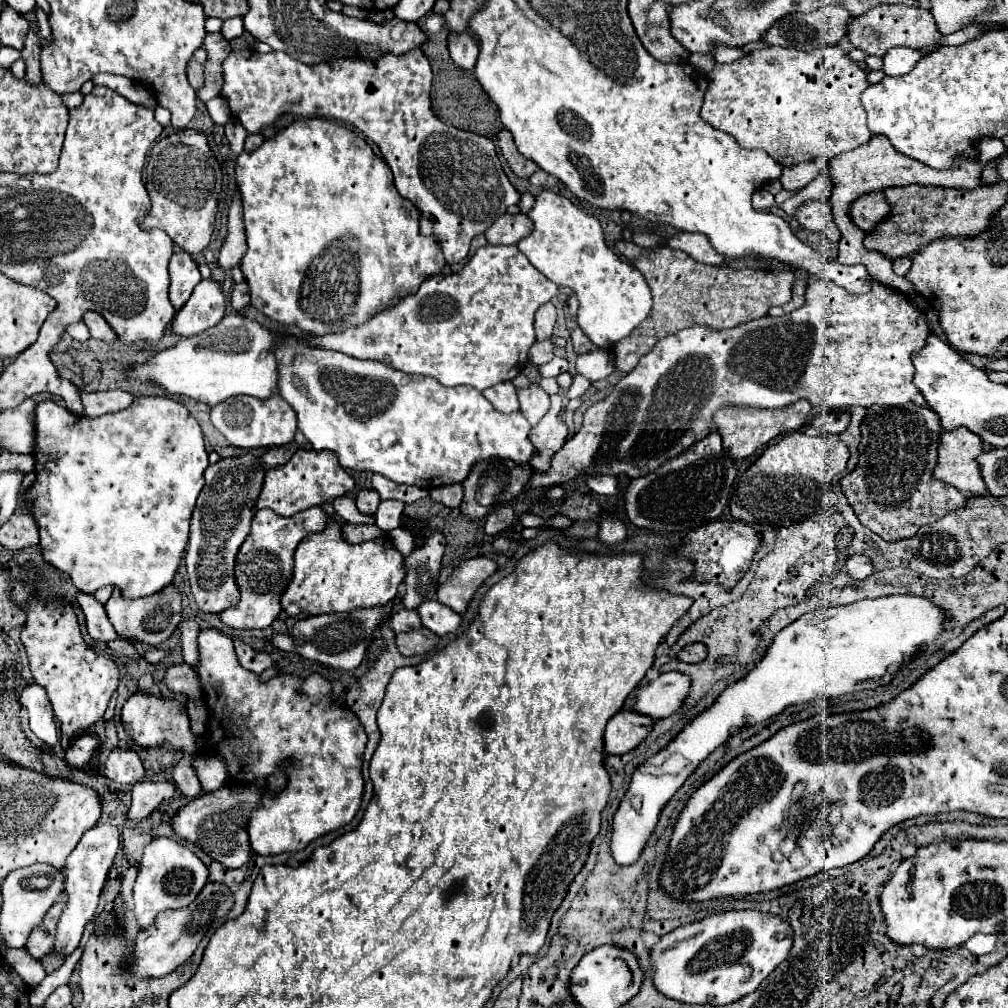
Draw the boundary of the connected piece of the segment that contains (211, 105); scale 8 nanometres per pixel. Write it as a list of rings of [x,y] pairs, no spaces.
[[[212,98],[212,100],[208,100],[206,102],[206,110],[208,110],[208,114],[210,114],[210,118],[212,118],[212,122],[214,124],[218,124],[218,126],[224,126],[228,120],[230,120],[230,110],[228,110],[228,104],[226,104],[226,100],[224,98]]]

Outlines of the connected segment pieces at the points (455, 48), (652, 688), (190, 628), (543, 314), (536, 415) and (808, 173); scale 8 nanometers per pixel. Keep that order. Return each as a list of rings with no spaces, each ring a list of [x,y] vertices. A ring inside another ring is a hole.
[[[452,34],[450,44],[450,58],[464,70],[472,70],[478,58],[478,44],[470,34]]]
[[[680,672],[660,674],[654,682],[640,686],[636,692],[634,712],[646,714],[654,720],[672,716],[690,692],[690,678]]]
[[[184,620],[180,624],[180,642],[182,642],[182,654],[184,654],[184,662],[188,666],[196,666],[198,658],[196,658],[196,636],[198,636],[200,628],[194,620]]]
[[[548,302],[544,306],[538,308],[536,312],[536,338],[538,340],[546,340],[546,338],[552,338],[552,328],[554,328],[554,322],[557,320],[556,308]]]
[[[528,386],[524,390],[518,390],[518,402],[520,402],[520,412],[524,418],[536,426],[540,418],[550,410],[550,398],[540,390],[540,386]]]
[[[814,158],[810,162],[788,166],[788,168],[782,170],[780,182],[786,190],[800,190],[808,182],[812,182],[818,174],[828,170],[828,166],[830,166],[830,160],[826,160],[826,158]]]

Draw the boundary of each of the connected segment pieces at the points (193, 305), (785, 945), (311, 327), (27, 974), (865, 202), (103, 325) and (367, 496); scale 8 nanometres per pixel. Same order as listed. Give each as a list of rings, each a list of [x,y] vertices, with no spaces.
[[[214,278],[202,280],[182,310],[176,312],[172,328],[180,336],[200,334],[224,318],[226,300],[220,288],[220,282]]]
[[[742,910],[742,912],[722,912],[700,922],[684,924],[666,936],[662,936],[650,948],[650,962],[652,962],[652,982],[660,994],[684,1002],[684,1004],[708,1004],[708,1006],[724,1006],[740,1000],[742,996],[754,992],[768,974],[786,960],[792,948],[792,928],[786,920],[756,912],[756,910]]]
[[[324,118],[294,120],[286,128],[276,130],[272,138],[264,140],[252,152],[242,152],[236,158],[236,182],[244,200],[244,224],[248,236],[248,252],[240,262],[240,268],[248,284],[251,305],[264,306],[265,316],[272,320],[283,324],[294,324],[302,332],[312,332],[312,334],[330,334],[330,332],[344,330],[346,326],[360,326],[368,318],[372,318],[372,314],[378,314],[380,310],[394,306],[400,298],[414,294],[426,278],[438,274],[446,266],[446,260],[440,250],[440,240],[436,236],[420,234],[420,212],[412,202],[404,200],[396,192],[392,182],[392,172],[386,166],[386,162],[372,152],[372,148],[366,144],[362,136],[358,136],[354,130],[346,128],[344,124],[336,124]]]
[[[18,948],[18,950],[8,950],[4,954],[6,962],[20,974],[20,978],[28,984],[28,986],[36,986],[44,980],[46,972],[42,968],[42,964],[38,960],[32,960],[30,954],[26,954],[24,948]]]
[[[868,192],[850,204],[848,214],[862,232],[870,232],[882,218],[890,214],[890,206],[882,192]]]
[[[88,312],[84,314],[82,322],[88,326],[90,330],[90,336],[96,338],[96,340],[106,340],[106,342],[112,342],[116,338],[116,332],[110,328],[110,324],[98,314],[98,312]]]
[[[360,490],[356,496],[356,506],[364,514],[374,514],[378,504],[380,504],[380,496],[376,494],[376,490]]]

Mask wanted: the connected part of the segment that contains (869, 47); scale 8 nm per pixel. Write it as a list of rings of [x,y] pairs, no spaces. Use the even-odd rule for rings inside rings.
[[[876,6],[868,10],[868,14],[862,14],[854,20],[848,22],[848,40],[854,48],[874,54],[874,56],[884,56],[890,48],[894,46],[906,46],[906,48],[922,48],[928,44],[934,44],[942,38],[942,34],[936,30],[936,22],[928,10],[922,8],[912,8],[912,6]]]

